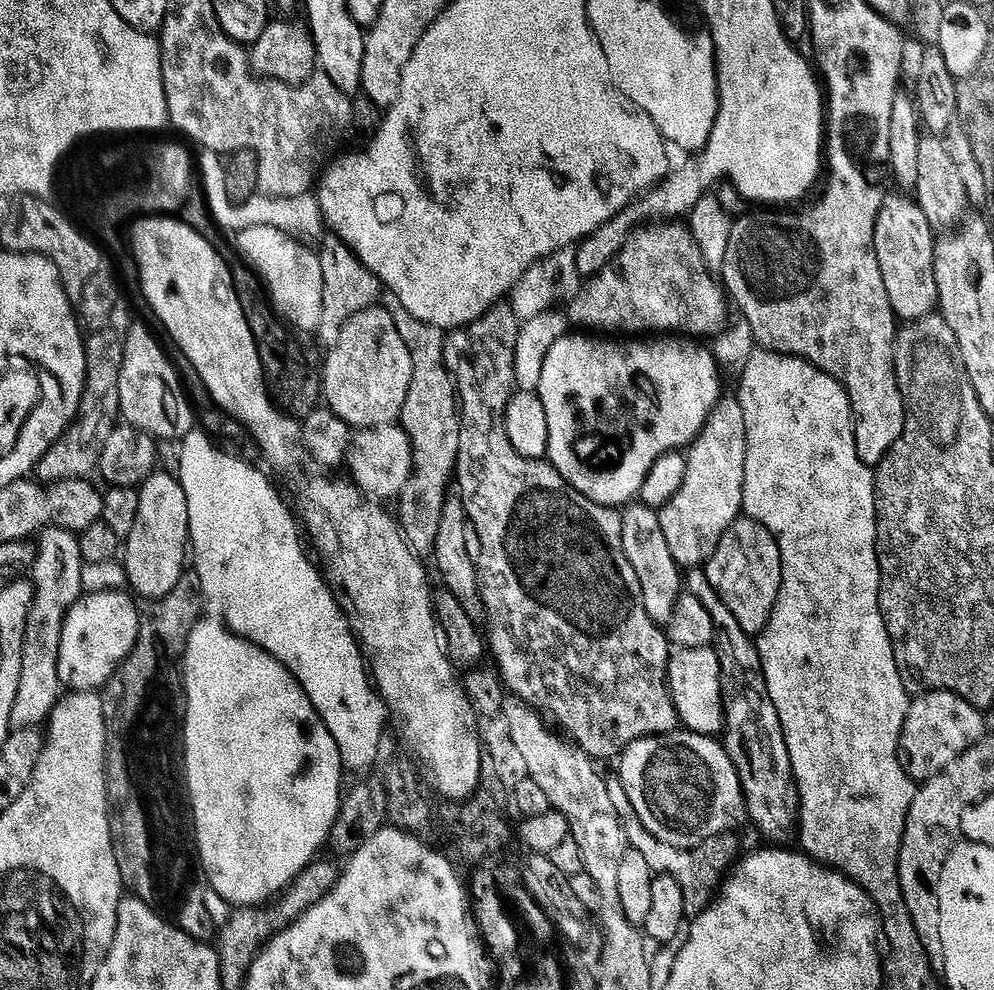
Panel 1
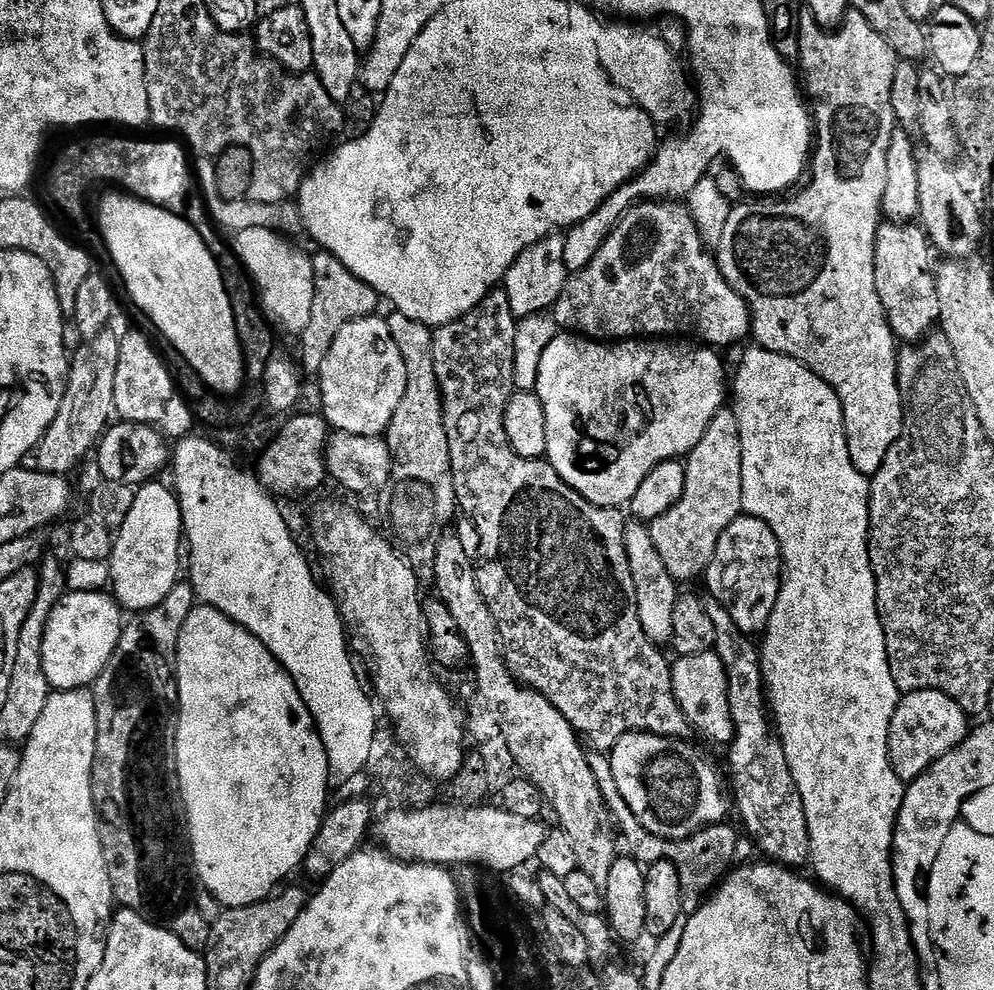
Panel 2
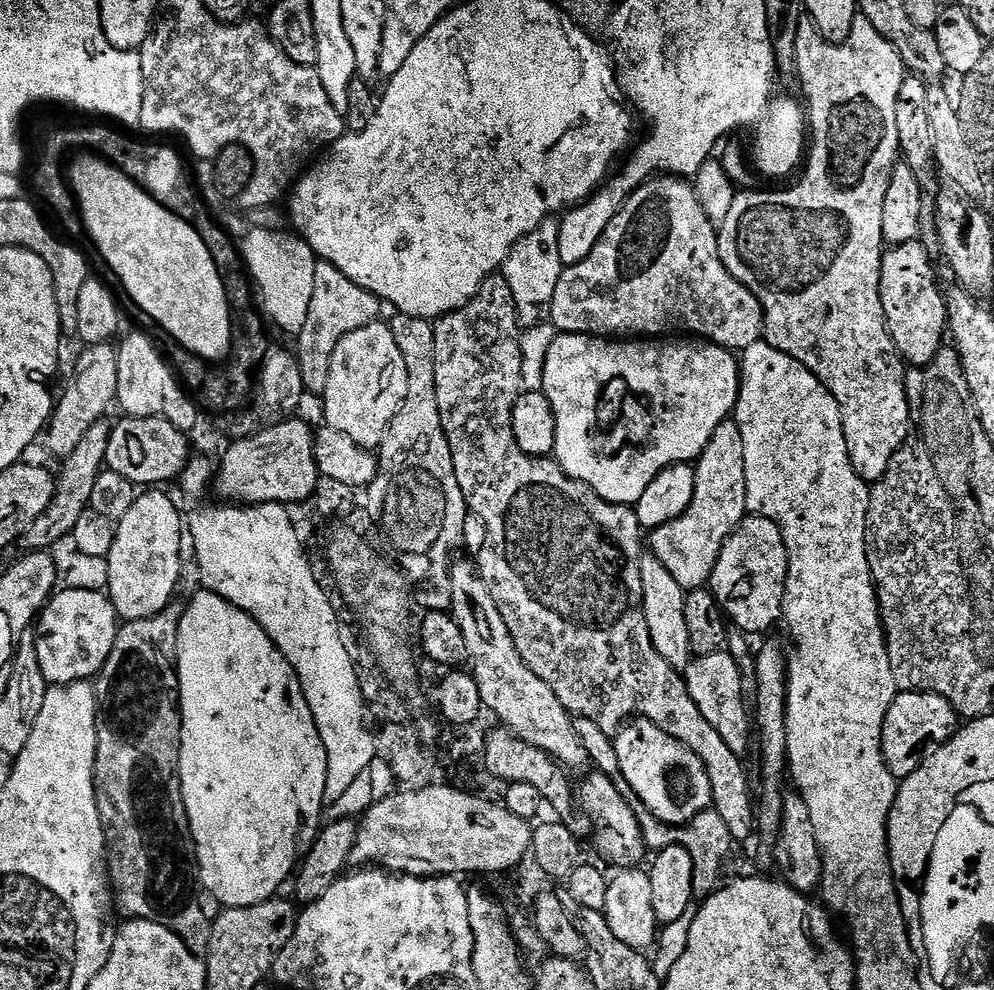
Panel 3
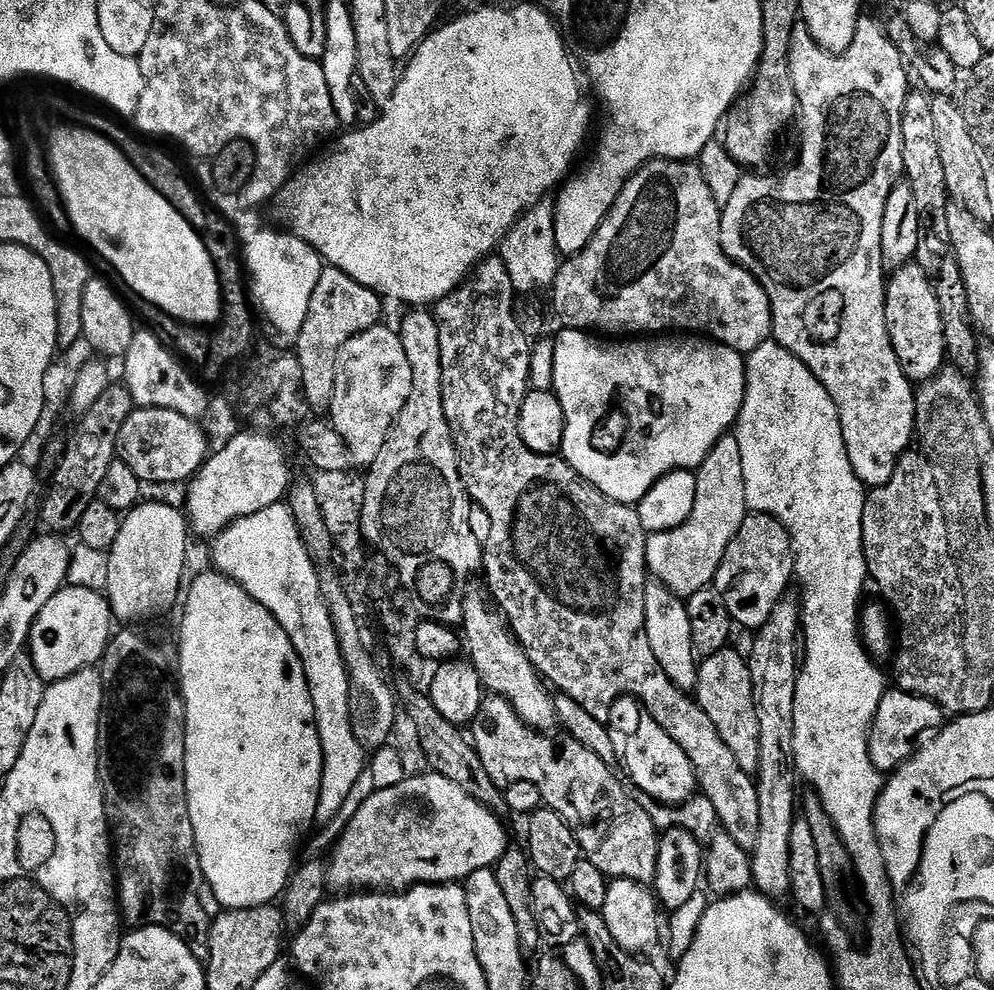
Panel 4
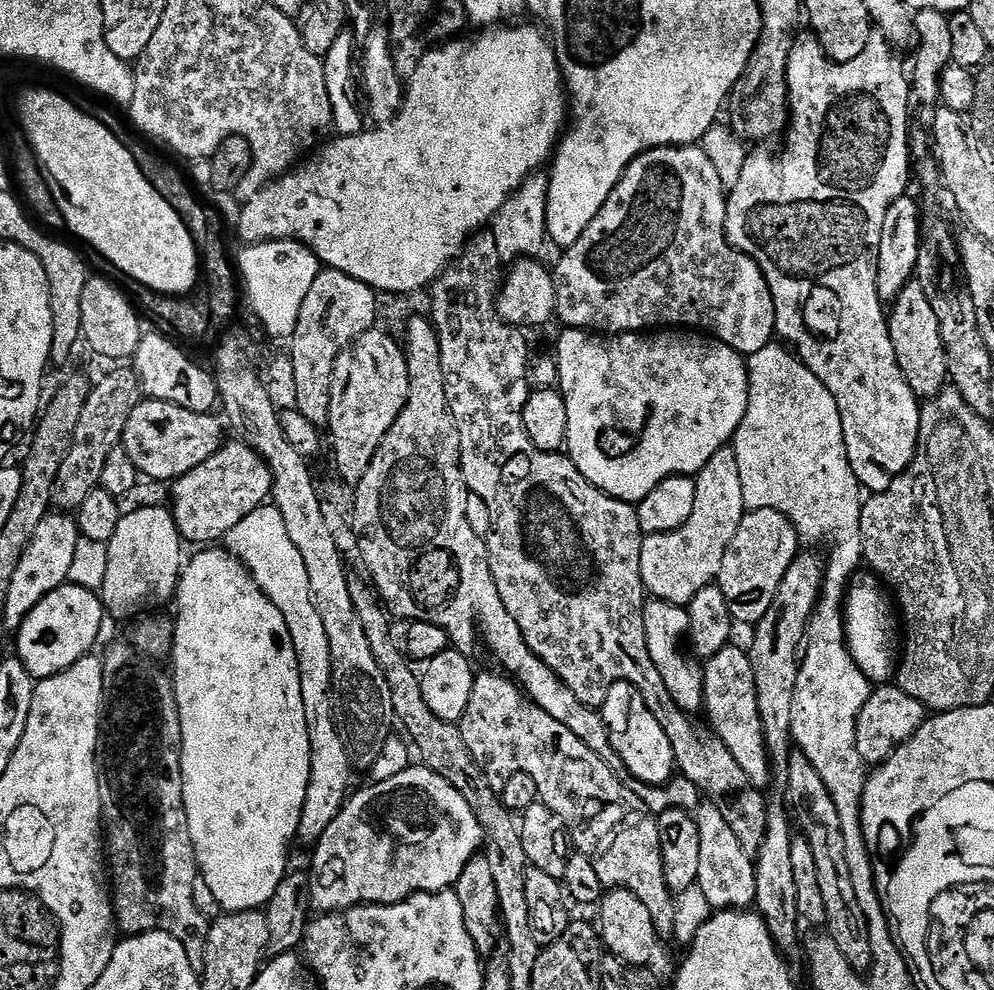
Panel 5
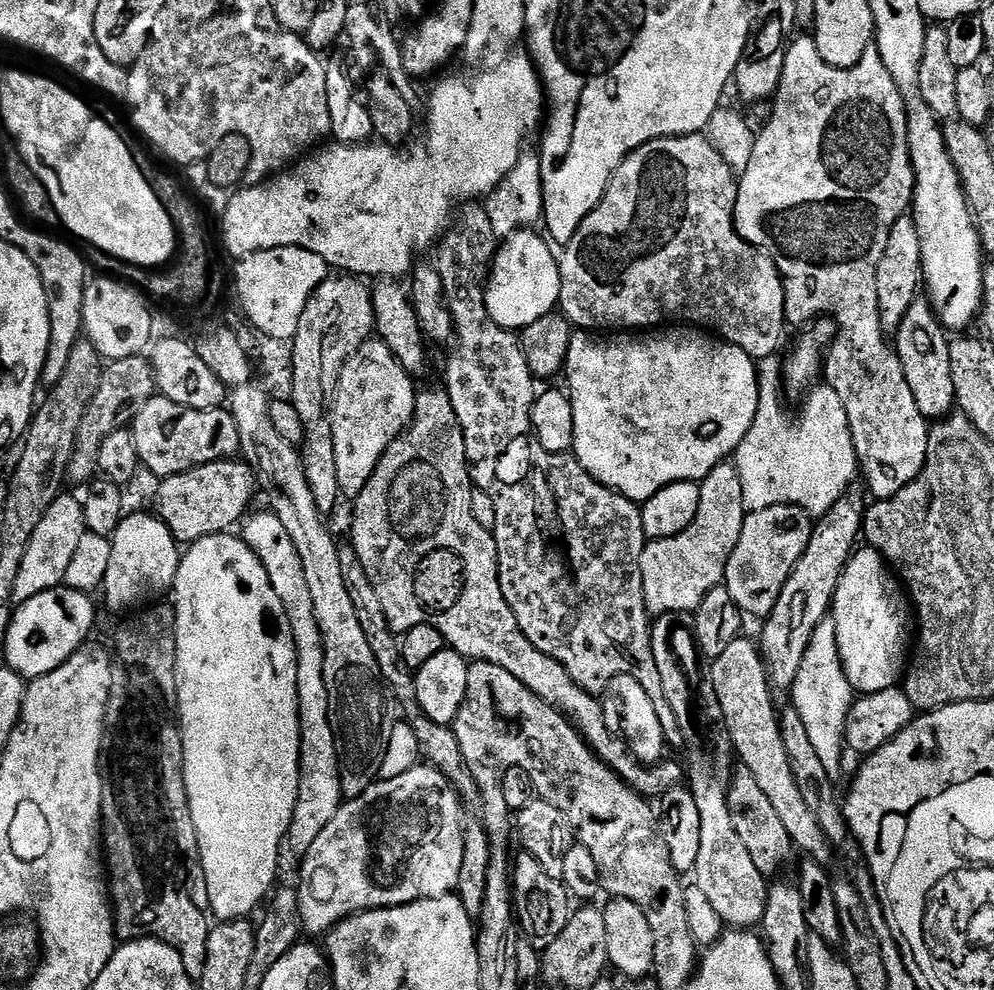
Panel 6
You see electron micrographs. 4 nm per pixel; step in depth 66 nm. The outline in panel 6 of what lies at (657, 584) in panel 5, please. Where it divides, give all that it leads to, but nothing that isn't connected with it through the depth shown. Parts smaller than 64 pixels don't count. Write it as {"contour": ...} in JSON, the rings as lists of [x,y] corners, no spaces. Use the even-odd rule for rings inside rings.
{"contour":[[[735,463],[714,466],[712,473],[699,481],[699,485],[698,514],[689,528],[677,536],[648,540],[642,550],[644,601],[653,617],[668,618],[673,615],[671,612],[695,613],[702,598],[706,598],[710,590],[721,587],[730,554],[734,554],[734,546],[738,546],[746,509]]]}

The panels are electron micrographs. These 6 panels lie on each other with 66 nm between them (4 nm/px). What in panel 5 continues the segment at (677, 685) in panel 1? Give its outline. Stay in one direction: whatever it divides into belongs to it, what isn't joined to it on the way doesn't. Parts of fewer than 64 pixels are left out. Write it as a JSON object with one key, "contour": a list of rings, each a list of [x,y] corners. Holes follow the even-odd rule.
{"contour":[[[729,646],[714,654],[711,660],[703,665],[704,674],[704,708],[712,719],[715,735],[734,754],[734,762],[742,770],[755,788],[767,789],[768,779],[772,776],[772,764],[764,737],[762,718],[758,710],[756,693],[756,675],[752,657],[737,646]]]}

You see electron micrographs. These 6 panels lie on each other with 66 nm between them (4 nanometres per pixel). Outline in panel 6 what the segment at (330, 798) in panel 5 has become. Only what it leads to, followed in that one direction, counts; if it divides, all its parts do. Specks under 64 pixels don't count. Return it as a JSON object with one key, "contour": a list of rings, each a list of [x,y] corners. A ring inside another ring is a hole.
{"contour":[[[265,510],[252,521],[243,525],[242,538],[258,554],[270,582],[286,606],[290,618],[290,630],[294,634],[298,654],[298,702],[300,703],[300,790],[294,818],[286,837],[287,847],[297,854],[303,854],[314,846],[318,834],[330,826],[330,818],[338,814],[342,803],[340,786],[340,747],[336,745],[336,731],[332,729],[330,718],[330,694],[324,677],[324,639],[314,614],[314,598],[310,598],[310,586],[306,582],[306,570],[302,570],[302,558],[286,534],[286,526],[276,517],[275,512]]]}

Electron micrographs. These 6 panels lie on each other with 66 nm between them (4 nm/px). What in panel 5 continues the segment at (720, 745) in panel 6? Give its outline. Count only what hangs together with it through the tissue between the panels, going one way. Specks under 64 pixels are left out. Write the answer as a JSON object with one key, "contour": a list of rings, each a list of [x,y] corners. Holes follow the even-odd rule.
{"contour":[[[715,806],[701,807],[698,812],[701,836],[699,869],[696,884],[706,894],[713,910],[748,910],[756,902],[756,865],[753,857],[738,842],[738,834]]]}

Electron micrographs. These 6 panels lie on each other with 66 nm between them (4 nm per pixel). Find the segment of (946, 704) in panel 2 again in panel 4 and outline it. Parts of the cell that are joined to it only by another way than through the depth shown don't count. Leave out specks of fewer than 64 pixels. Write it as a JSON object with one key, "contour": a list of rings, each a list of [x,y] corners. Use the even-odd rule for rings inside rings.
{"contour":[[[899,690],[885,691],[878,712],[874,714],[872,728],[868,732],[870,762],[874,762],[874,766],[882,774],[895,772],[915,754],[918,745],[925,739],[924,731],[928,731],[928,734],[935,733],[945,720],[944,709],[932,700]]]}

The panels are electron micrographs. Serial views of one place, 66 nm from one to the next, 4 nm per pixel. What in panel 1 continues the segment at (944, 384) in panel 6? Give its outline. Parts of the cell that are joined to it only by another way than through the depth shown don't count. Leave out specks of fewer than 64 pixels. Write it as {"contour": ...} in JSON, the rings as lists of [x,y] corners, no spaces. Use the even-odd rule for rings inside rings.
{"contour":[[[885,195],[873,228],[872,252],[876,256],[886,298],[897,321],[925,320],[937,311],[936,283],[932,270],[934,229],[930,222],[926,222],[926,214],[922,214],[915,202],[902,196]]]}

